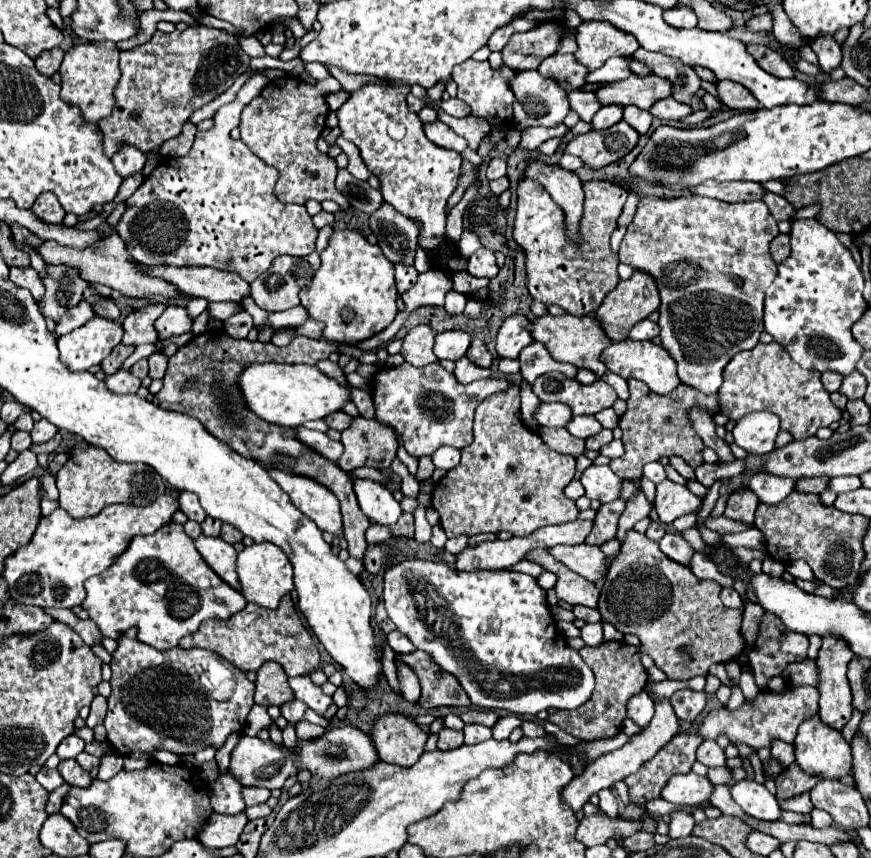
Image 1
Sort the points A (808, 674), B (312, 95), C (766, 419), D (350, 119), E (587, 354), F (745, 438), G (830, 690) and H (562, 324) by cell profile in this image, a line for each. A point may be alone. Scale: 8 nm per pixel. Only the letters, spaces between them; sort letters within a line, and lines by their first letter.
A
B
C F
D
E H
G

